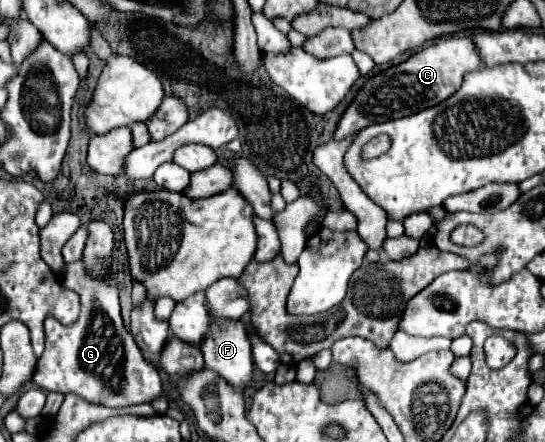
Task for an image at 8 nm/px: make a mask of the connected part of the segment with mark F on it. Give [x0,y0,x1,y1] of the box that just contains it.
[202,317,254,389]

